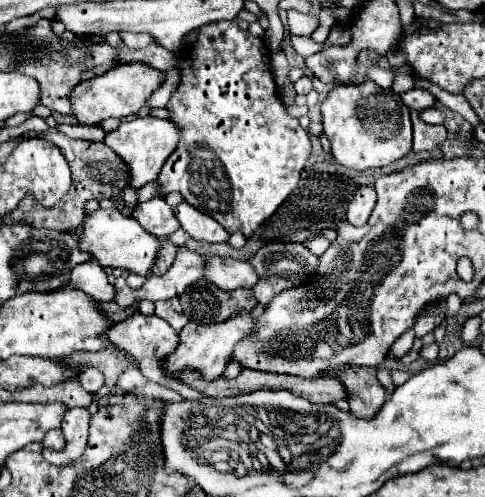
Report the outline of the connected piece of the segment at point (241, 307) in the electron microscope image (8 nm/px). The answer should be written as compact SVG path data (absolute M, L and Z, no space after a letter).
M199 279L187 287L187 291L179 297L183 313L193 323L219 323L223 319L231 319L239 311L253 311L257 299L251 295L251 289L235 289L223 291L217 285Z

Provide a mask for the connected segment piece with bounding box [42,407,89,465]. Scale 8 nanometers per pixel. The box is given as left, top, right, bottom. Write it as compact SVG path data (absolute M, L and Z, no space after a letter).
M85 407L69 409L63 417L63 435L65 435L65 449L61 453L53 453L51 449L42 451L43 457L53 465L67 465L73 463L77 457L83 455L87 447L87 429L89 429L89 411Z

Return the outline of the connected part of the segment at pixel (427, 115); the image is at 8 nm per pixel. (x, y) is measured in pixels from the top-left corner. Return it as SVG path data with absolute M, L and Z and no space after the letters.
M439 107L425 109L425 111L421 111L419 117L421 117L425 123L429 123L429 125L435 125L435 123L443 123L443 121L445 121L445 115L443 115L443 111L441 111Z

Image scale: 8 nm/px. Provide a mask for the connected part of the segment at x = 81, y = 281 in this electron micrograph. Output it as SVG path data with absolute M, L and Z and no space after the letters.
M87 261L73 269L67 285L75 285L83 293L91 295L97 301L111 301L115 295L113 285L107 281L103 267L97 261Z

